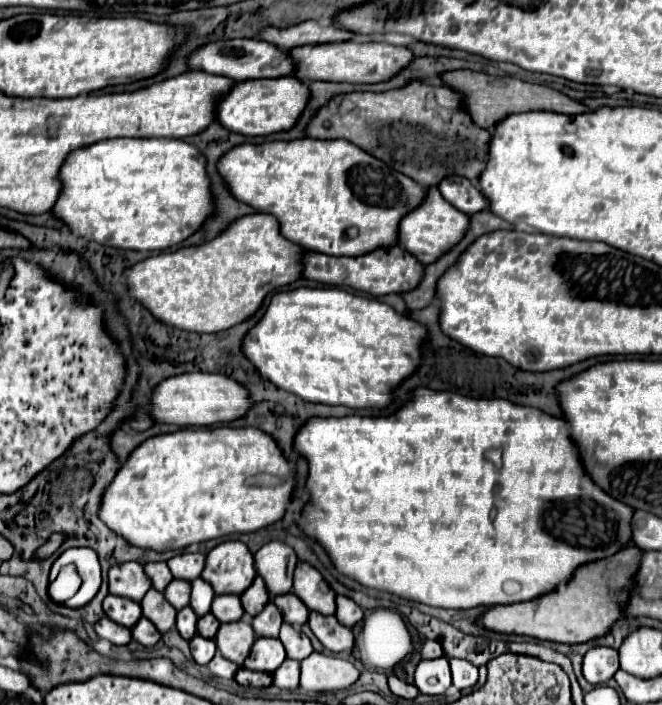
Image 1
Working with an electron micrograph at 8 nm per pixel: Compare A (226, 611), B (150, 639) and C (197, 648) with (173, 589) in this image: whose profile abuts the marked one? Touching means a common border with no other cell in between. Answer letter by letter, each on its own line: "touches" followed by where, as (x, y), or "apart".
A: apart
B: apart
C: apart

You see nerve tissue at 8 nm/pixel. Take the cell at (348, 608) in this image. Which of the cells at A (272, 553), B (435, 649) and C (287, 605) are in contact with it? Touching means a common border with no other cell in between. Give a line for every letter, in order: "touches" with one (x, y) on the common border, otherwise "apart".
A: apart
B: apart
C: apart

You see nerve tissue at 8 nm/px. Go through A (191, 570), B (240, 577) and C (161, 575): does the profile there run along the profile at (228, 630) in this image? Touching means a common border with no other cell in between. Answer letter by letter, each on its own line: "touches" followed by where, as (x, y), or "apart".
A: apart
B: apart
C: apart

